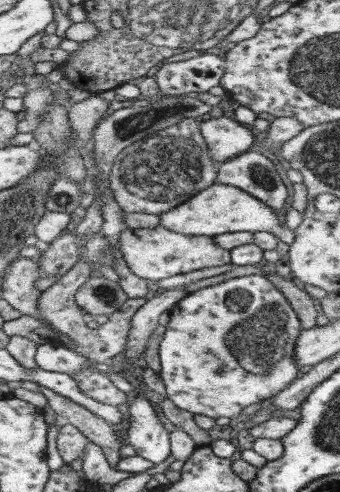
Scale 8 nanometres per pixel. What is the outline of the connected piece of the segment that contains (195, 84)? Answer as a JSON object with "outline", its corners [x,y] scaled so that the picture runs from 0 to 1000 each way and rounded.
{"outline":[[[615,102],[553,122],[476,132],[450,159],[482,193],[612,187],[618,179],[644,173],[662,134],[662,120],[644,116],[635,104]]]}

